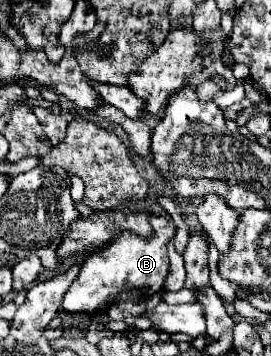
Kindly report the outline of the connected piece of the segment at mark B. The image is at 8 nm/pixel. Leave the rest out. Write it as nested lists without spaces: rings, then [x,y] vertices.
[[[151,216],[151,228],[155,234],[143,242],[143,238],[135,238],[135,234],[119,234],[107,250],[99,250],[99,254],[89,254],[83,260],[79,278],[71,284],[71,290],[63,296],[63,310],[73,312],[95,312],[99,308],[111,308],[125,300],[143,302],[149,296],[163,290],[167,272],[169,272],[169,256],[167,242],[175,236],[173,222],[163,216]]]

